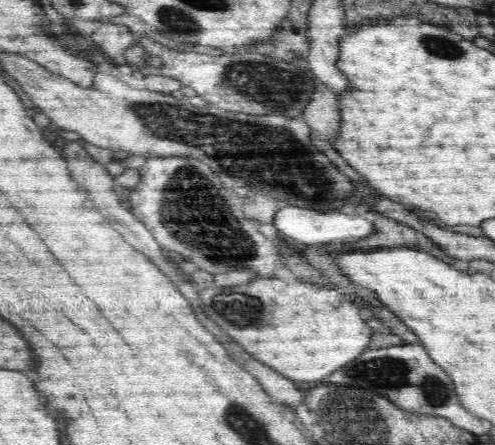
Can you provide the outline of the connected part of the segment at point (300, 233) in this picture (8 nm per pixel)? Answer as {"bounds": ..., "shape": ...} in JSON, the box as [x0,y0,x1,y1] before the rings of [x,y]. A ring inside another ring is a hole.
{"bounds":[272,205,379,247],"shape":[[[295,205],[291,207],[283,207],[279,209],[274,215],[272,223],[278,229],[279,232],[302,247],[317,246],[321,243],[329,243],[330,245],[335,243],[349,243],[362,240],[370,233],[376,232],[376,226],[374,221],[379,215],[369,215],[369,213],[363,213],[363,215],[348,215],[339,212],[339,210],[331,209],[325,211],[325,213],[319,213],[312,209],[299,209]]]}

